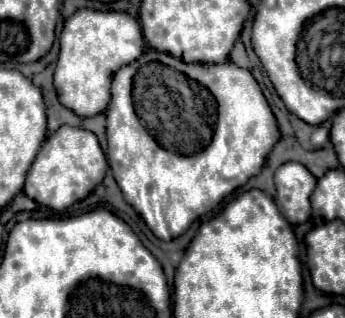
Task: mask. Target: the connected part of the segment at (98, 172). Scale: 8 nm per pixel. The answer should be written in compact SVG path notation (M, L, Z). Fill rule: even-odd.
M62 125L54 135L48 135L38 151L28 175L24 193L40 205L62 211L76 201L82 201L104 179L106 157L100 149L98 137L92 131Z

